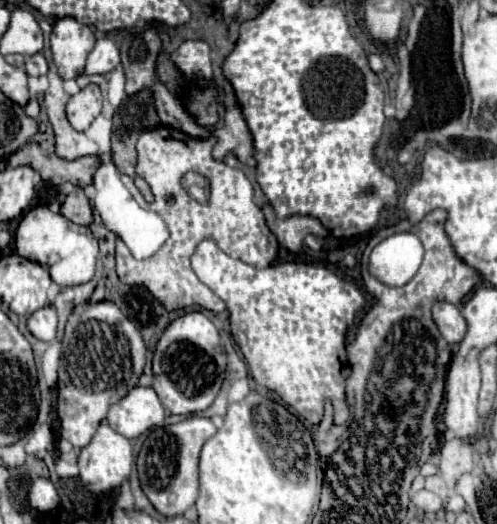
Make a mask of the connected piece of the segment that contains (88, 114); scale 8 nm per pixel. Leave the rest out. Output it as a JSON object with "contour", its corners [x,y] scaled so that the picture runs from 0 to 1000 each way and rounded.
{"contour":[[[177,162],[133,200],[133,219],[153,250],[173,250],[205,212],[205,177],[197,162]]]}

